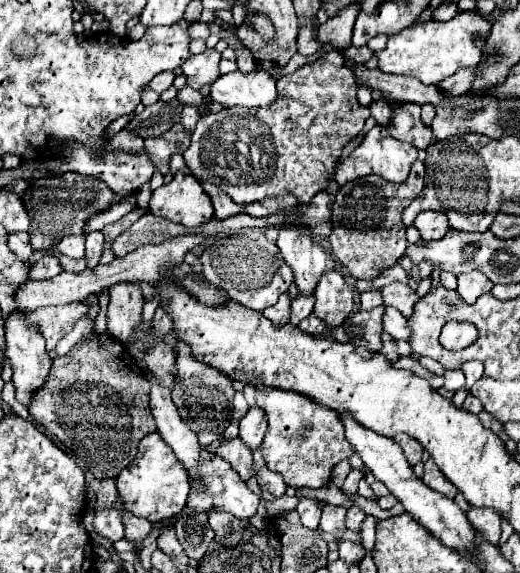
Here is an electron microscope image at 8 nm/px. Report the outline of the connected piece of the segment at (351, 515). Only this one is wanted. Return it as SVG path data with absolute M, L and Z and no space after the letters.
M350 506L346 514L346 528L352 532L360 532L362 520L364 520L364 512L358 506Z

